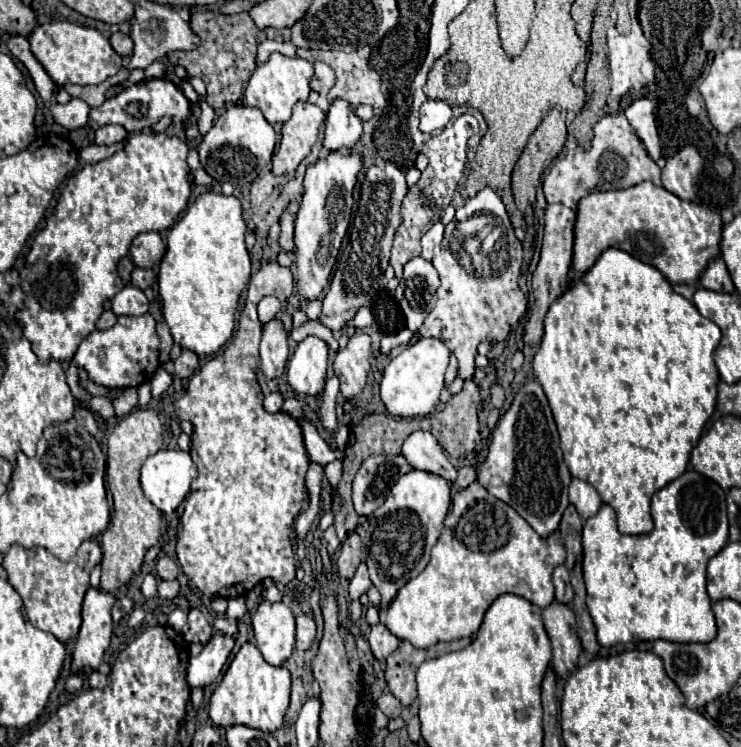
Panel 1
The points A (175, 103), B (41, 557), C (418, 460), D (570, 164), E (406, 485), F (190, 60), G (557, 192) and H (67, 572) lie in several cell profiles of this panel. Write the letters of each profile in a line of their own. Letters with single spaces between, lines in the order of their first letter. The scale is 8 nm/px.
A
B H
C
D G
E
F

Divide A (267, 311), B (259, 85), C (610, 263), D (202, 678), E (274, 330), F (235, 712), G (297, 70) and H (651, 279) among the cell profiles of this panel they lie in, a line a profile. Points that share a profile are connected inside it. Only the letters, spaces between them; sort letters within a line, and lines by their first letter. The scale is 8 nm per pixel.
A
B G
C H
D
E
F

